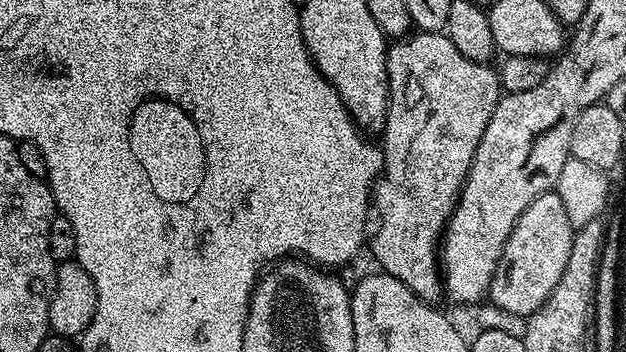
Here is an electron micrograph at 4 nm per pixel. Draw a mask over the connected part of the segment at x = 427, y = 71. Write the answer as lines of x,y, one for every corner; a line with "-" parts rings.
421,31
411,32
401,38
397,43
389,46
386,55
386,70
390,80
390,106
386,112
386,127
380,137
382,154
386,156
386,167
382,170
382,176
378,178
372,190
372,209
378,213
379,229
372,233
372,245
374,241
374,257
378,260
377,268
381,272
392,275
400,279
421,301
438,303
443,300
444,290
442,288
442,275
440,272
440,242
446,232
446,224
450,221
450,216
454,214
454,204
458,202
458,196
462,193
462,184
466,182
468,171
474,162
476,147
484,135
484,127
488,127
488,119
492,119
492,111
496,111
498,98
500,96
500,86
498,74
489,64
472,59
464,59
460,51
456,51
455,45
449,41
445,32
424,33

